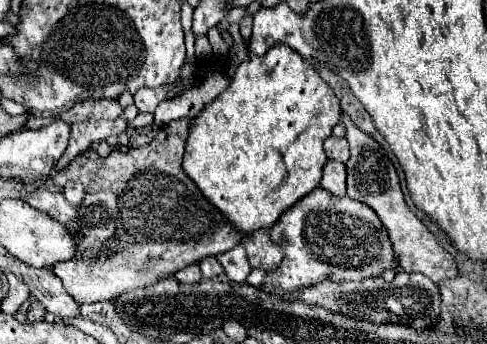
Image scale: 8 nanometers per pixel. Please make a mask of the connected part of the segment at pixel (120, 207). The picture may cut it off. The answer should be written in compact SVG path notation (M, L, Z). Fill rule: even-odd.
M175 119L159 129L151 145L129 149L127 153L113 151L105 159L99 157L95 151L87 149L65 169L61 169L57 175L39 185L37 191L25 195L25 201L31 207L45 211L47 215L51 215L75 233L79 247L77 257L65 263L57 263L53 267L53 271L61 277L67 293L75 299L75 303L83 305L95 301L109 301L119 297L121 293L143 289L147 285L153 285L163 275L173 275L175 271L187 265L199 263L203 257L219 255L241 243L243 233L237 231L233 223L229 223L229 219L217 207L211 207L211 203L203 199L203 193L199 193L197 209L197 187L185 175L181 165L189 129L191 119ZM67 181L81 181L85 187L85 199L77 207L63 197L63 187Z

